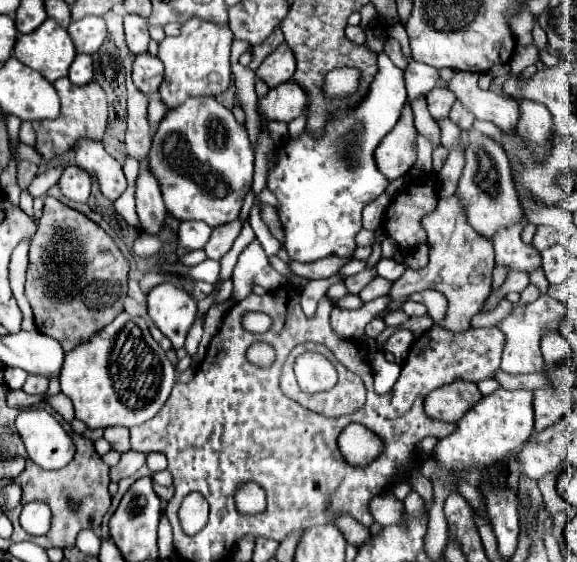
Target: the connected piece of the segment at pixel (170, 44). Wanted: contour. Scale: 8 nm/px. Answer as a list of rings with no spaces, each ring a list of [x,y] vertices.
[[[190,20],[182,24],[182,32],[176,38],[166,36],[160,42],[158,58],[164,64],[164,80],[158,88],[162,102],[172,110],[190,96],[220,96],[232,80],[230,72],[230,44],[234,36],[228,26],[216,26],[212,22]]]

